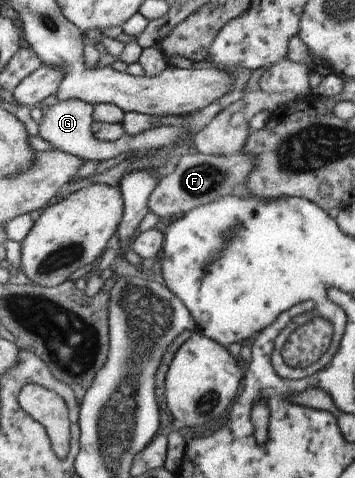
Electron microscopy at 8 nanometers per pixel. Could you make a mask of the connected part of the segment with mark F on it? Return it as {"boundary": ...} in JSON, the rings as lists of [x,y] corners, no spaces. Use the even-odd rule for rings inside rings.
{"boundary":[[[243,150],[232,155],[188,154],[180,158],[175,169],[156,182],[148,205],[150,212],[158,217],[181,216],[192,208],[213,202],[225,195],[243,190],[248,174],[254,168],[256,158]]]}

